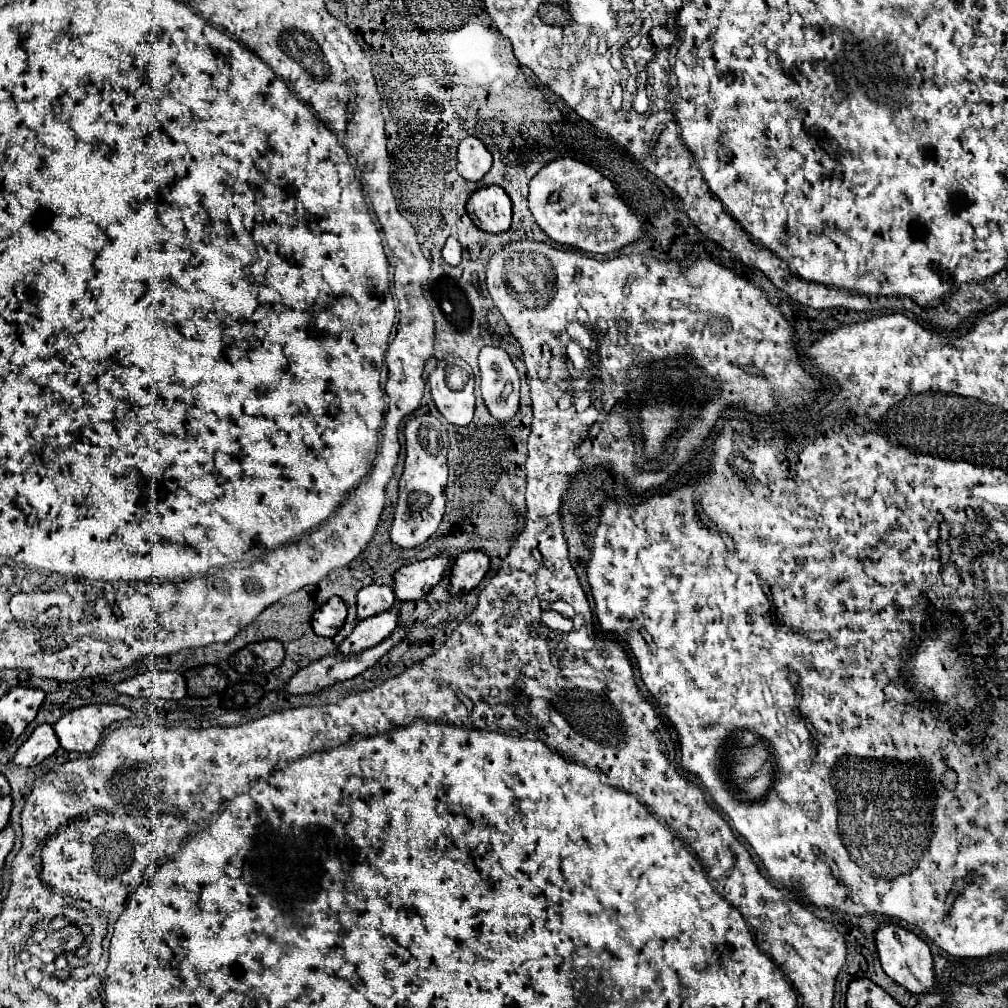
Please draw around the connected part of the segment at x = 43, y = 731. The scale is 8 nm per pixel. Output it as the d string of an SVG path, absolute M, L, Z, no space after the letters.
M42 723L34 729L34 733L22 743L22 747L14 755L14 763L22 767L34 767L46 757L54 755L58 749L58 737L52 729L52 725Z

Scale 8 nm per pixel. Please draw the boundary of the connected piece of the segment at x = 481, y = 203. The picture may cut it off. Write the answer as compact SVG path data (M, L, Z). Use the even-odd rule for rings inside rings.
M502 187L478 189L468 199L466 211L474 223L482 225L482 231L504 233L510 229L512 201Z

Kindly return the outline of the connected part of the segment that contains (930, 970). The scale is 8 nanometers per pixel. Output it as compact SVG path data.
M884 925L876 931L876 947L878 947L882 969L892 981L902 985L906 991L912 991L914 995L934 989L934 985L936 985L934 961L932 961L928 945L920 937L916 937L914 933L902 929L898 925Z

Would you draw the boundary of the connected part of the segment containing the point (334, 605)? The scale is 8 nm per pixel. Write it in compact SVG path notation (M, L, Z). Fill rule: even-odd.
M332 597L312 615L312 629L320 637L332 637L344 625L348 609L340 597Z

